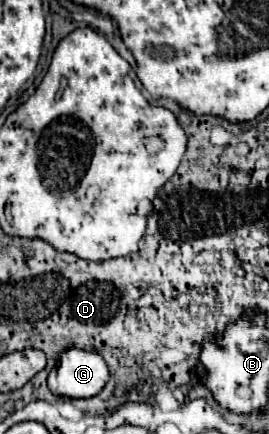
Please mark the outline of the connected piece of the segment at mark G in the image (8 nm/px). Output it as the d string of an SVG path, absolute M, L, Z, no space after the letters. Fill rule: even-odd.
M66 349L56 367L48 373L48 389L54 395L72 399L86 399L98 395L110 373L104 359L98 353L82 349Z

